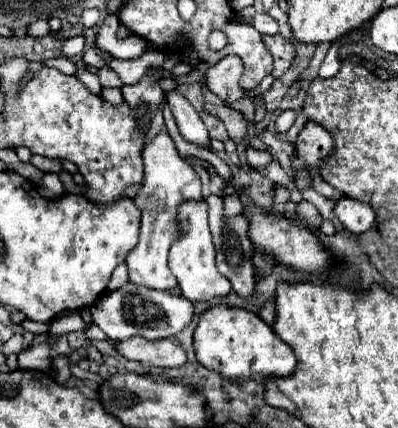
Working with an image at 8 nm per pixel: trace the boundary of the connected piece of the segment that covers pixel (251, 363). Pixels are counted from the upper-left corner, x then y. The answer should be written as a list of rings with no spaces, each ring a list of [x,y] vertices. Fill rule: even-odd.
[[[214,306],[204,312],[194,332],[194,350],[202,366],[228,380],[250,380],[252,376],[288,378],[296,370],[292,348],[286,346],[260,316],[240,308]]]

